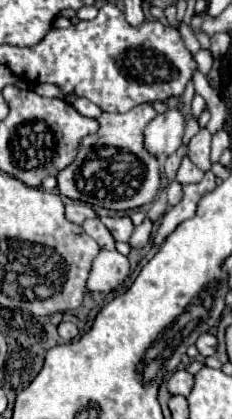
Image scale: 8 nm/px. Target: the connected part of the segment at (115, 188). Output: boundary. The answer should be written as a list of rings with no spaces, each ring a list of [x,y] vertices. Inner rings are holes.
[[[139,104],[129,112],[123,112],[123,114],[105,112],[101,118],[97,118],[101,122],[101,130],[97,134],[87,136],[81,142],[81,150],[79,150],[77,158],[65,170],[61,170],[57,174],[59,194],[67,196],[71,200],[81,200],[91,206],[101,206],[101,208],[117,210],[117,212],[127,212],[127,210],[149,206],[159,192],[159,162],[145,150],[143,130],[155,116],[157,116],[157,112],[153,110],[151,104]]]

